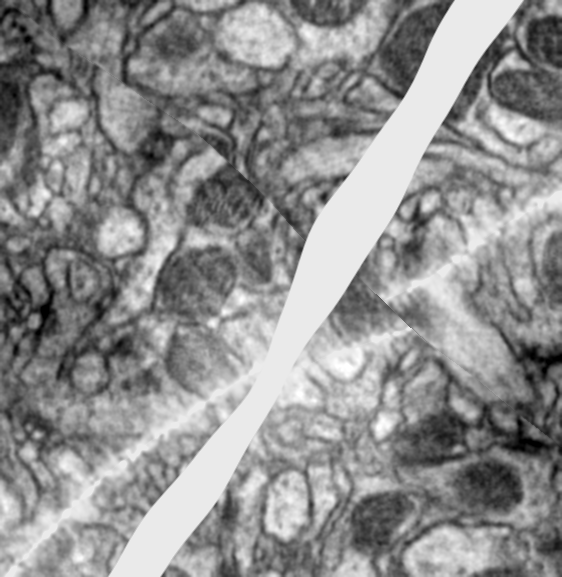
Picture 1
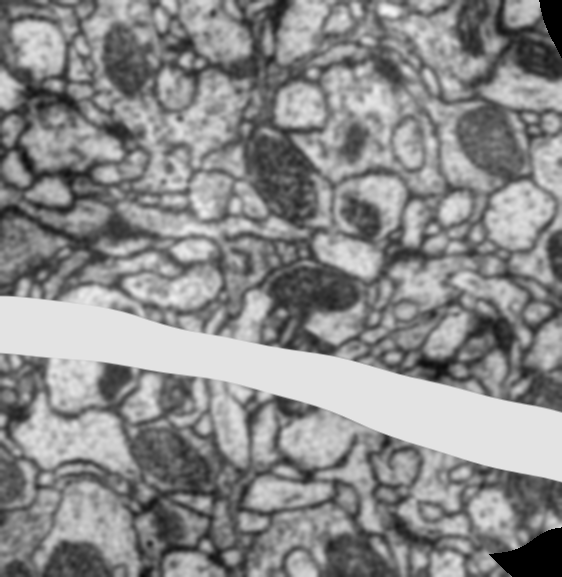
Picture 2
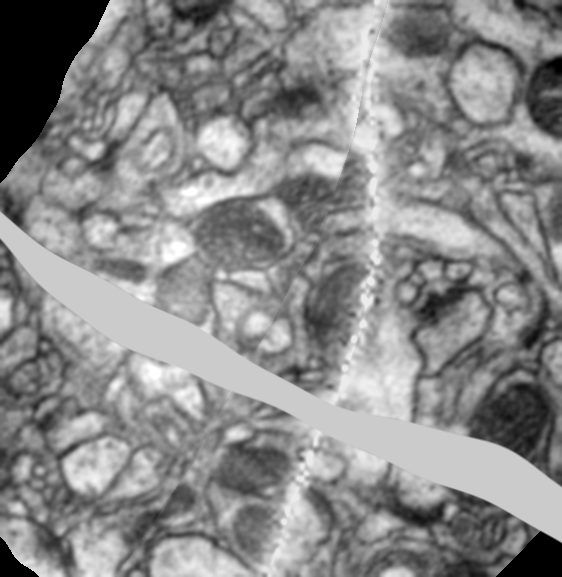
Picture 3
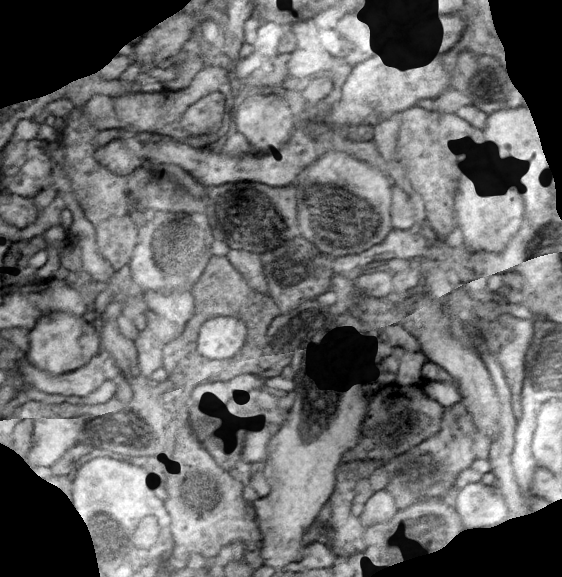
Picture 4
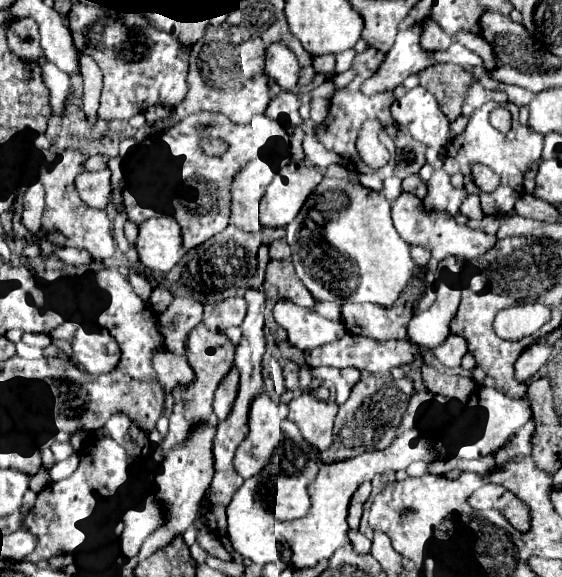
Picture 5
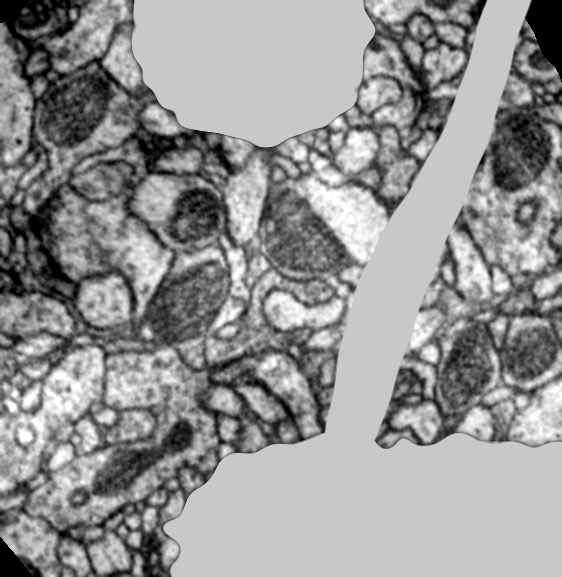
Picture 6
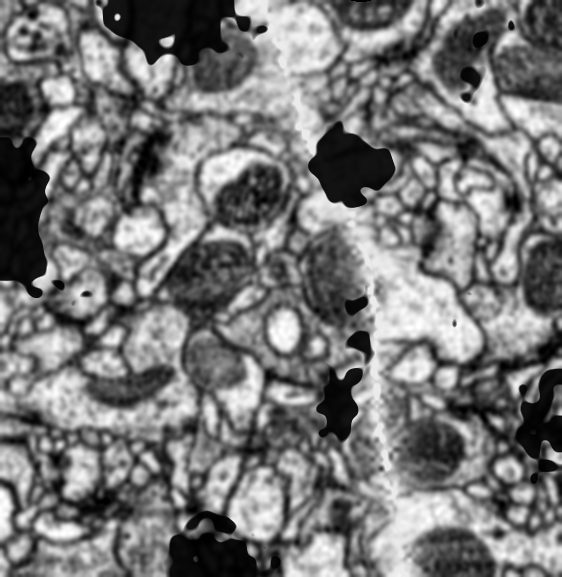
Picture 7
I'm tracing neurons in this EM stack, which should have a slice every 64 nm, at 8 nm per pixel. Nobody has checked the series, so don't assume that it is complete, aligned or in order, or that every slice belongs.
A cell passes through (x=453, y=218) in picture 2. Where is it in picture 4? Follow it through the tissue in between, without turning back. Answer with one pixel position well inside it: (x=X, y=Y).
(x=411, y=277)

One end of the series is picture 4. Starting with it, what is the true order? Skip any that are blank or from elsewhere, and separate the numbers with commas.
4, 1, 3, 7, 6, 2, 5

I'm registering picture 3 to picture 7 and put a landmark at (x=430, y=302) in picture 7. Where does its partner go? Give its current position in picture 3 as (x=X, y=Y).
(x=391, y=368)

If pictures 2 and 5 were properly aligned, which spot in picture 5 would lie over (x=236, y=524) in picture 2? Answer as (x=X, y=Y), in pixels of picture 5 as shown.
(x=449, y=372)

